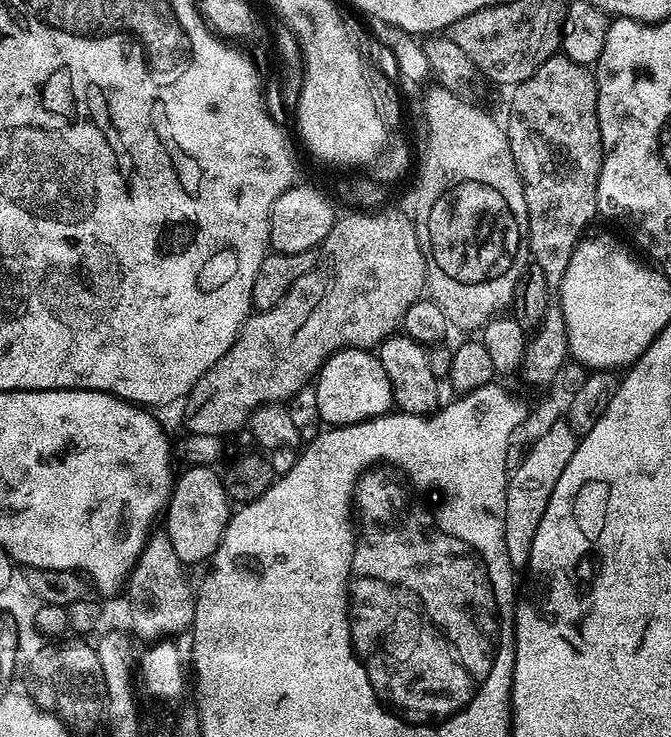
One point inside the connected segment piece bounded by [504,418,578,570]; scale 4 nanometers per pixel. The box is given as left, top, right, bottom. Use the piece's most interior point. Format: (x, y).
(530, 484)

